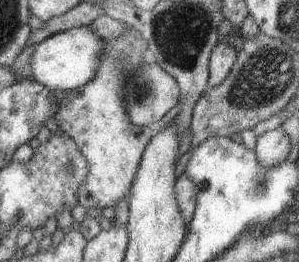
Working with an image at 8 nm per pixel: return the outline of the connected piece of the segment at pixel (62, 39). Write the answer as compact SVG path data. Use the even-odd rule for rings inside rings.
M87 26L70 28L51 35L35 45L31 61L29 61L30 78L53 92L67 92L83 86L95 75L94 72L102 55L103 42Z

